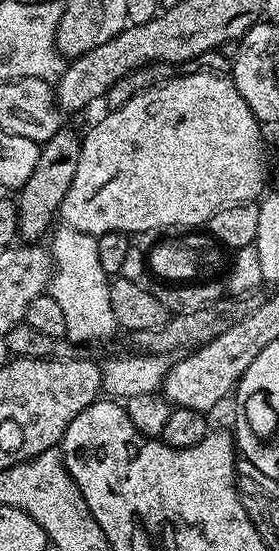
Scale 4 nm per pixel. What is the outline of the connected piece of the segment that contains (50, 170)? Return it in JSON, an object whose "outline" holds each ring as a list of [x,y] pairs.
{"outline":[[[70,127],[59,129],[57,135],[40,144],[37,167],[33,167],[33,175],[29,175],[17,193],[19,237],[24,242],[39,243],[48,236],[51,220],[56,220],[65,195],[69,195],[69,187],[73,187],[73,175],[77,175],[77,163],[81,163],[82,146],[80,134],[75,134]]]}

